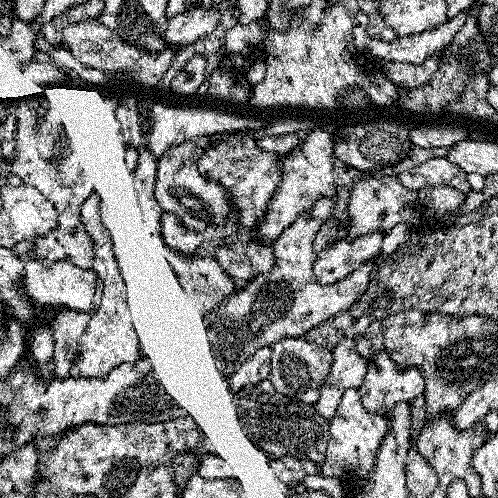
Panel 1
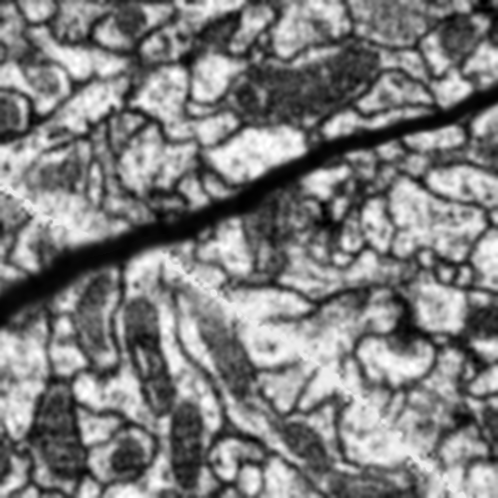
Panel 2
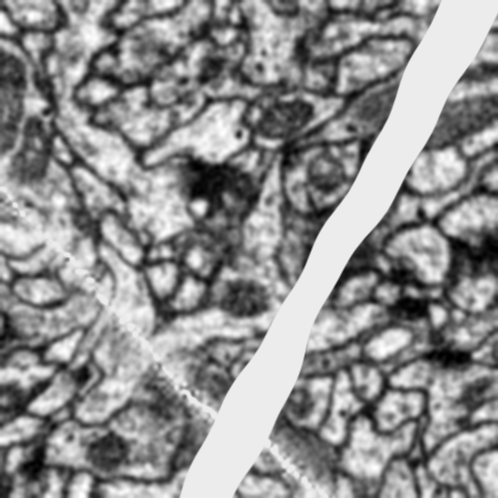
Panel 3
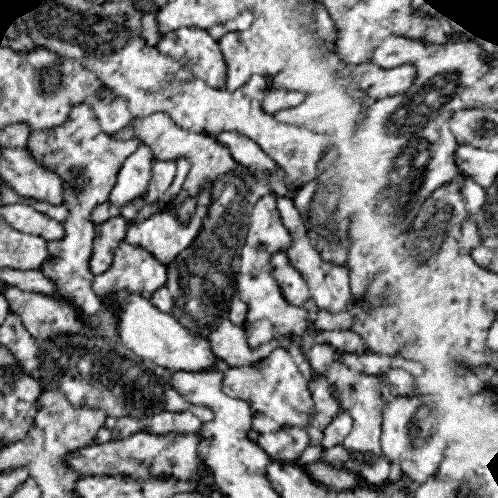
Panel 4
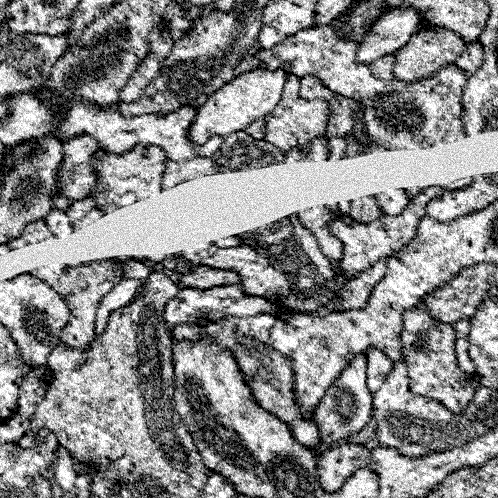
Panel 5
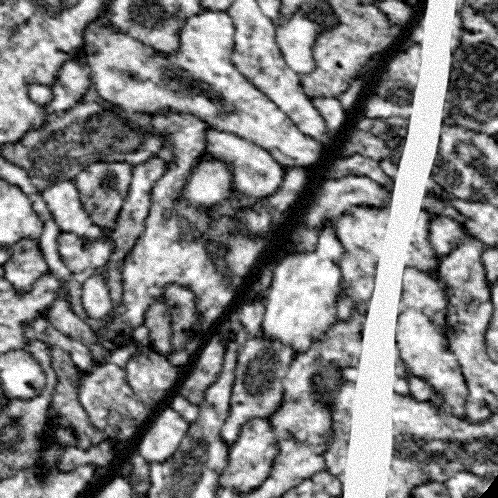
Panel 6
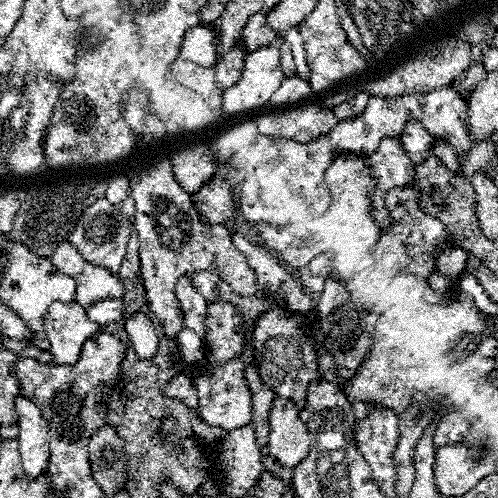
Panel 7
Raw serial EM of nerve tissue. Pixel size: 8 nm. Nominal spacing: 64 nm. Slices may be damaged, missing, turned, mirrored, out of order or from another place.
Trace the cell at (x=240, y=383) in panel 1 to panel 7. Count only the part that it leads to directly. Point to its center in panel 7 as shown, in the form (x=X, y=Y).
(x=117, y=188)

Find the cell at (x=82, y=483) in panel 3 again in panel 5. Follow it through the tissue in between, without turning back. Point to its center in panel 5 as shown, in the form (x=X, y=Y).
(x=259, y=459)

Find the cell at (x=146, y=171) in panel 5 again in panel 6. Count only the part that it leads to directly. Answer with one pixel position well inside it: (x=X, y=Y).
(x=368, y=235)

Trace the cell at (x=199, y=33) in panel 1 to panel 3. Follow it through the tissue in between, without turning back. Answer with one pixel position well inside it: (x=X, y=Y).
(x=163, y=3)

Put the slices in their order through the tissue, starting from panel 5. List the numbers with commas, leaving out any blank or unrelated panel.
5, 4, 2, 6, 3, 7, 1

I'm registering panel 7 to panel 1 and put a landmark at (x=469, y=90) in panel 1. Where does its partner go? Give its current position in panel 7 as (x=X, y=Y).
(x=372, y=497)

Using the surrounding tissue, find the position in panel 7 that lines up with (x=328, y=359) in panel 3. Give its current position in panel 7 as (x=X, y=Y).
(x=136, y=273)

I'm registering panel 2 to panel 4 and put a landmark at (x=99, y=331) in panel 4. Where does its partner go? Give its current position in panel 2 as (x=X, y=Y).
(x=334, y=116)

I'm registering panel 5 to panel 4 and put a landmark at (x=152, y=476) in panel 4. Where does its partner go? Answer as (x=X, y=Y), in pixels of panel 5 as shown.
(x=98, y=35)

